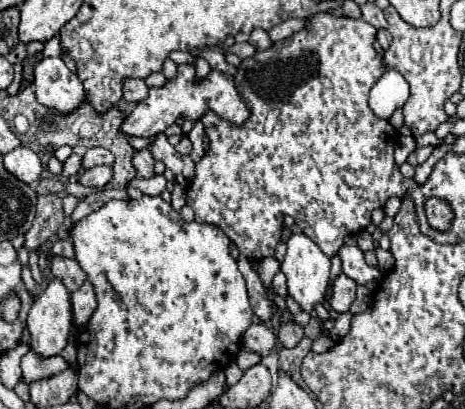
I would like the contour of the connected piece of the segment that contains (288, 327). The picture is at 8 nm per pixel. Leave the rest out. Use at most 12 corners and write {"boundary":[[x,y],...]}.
{"boundary":[[293,320],[281,324],[277,338],[293,348],[303,338],[303,328]]}

